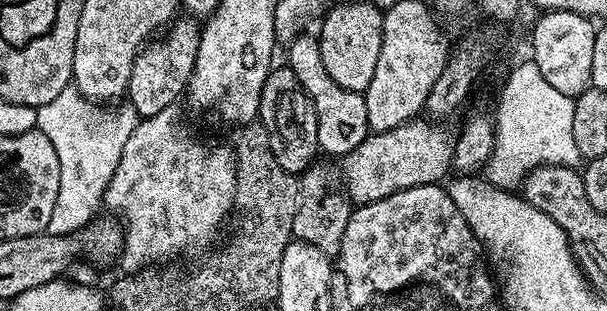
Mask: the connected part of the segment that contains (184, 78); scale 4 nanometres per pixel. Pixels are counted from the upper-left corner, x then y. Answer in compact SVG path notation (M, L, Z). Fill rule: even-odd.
M179 25L170 28L167 43L159 43L144 48L132 65L131 79L128 81L126 96L137 113L137 117L145 120L154 117L163 108L176 104L177 97L188 88L192 77L195 59L198 55L198 39L200 28Z

